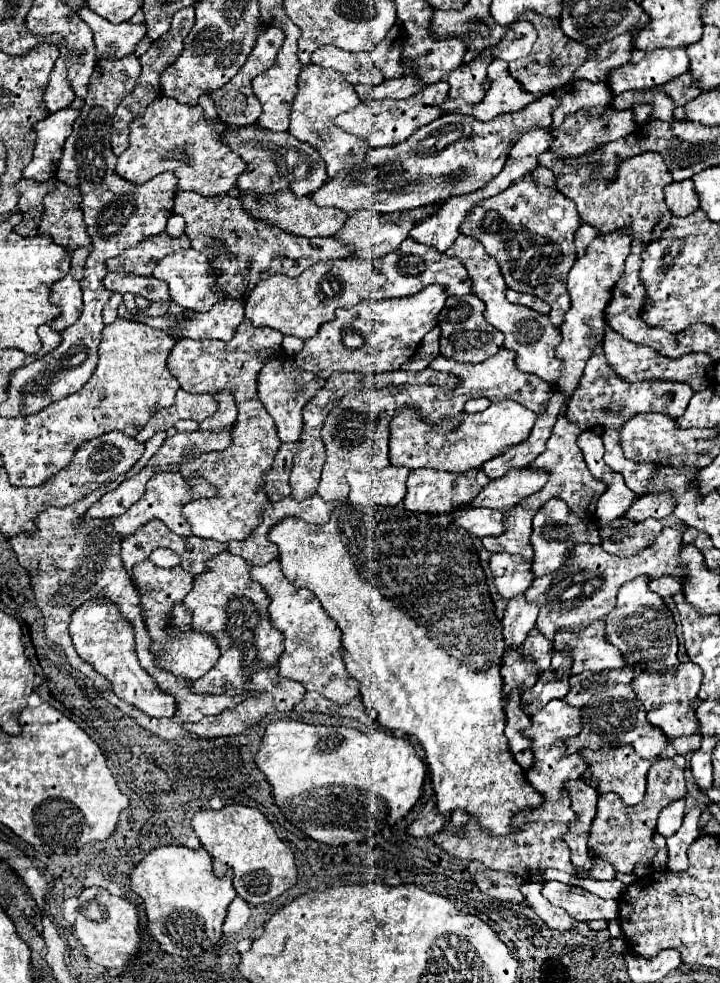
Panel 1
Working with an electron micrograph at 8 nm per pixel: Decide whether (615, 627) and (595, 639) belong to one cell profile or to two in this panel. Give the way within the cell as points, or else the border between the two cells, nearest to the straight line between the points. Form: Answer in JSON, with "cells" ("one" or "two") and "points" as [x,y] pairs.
{"cells":"two","points":[[604,619],[606,637],[608,638],[608,641],[611,641],[616,647],[620,648],[620,651],[622,651],[625,660],[627,661],[627,666]]}

